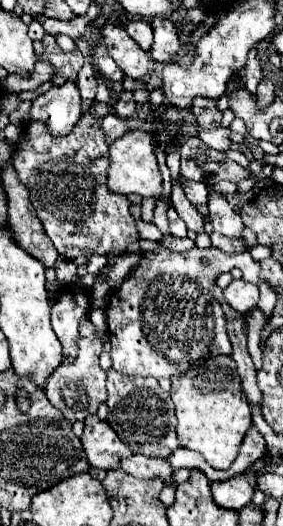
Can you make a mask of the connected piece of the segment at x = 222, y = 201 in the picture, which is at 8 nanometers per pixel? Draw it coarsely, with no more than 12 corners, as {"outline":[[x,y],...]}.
{"outline":[[225,193],[209,197],[213,231],[239,237],[243,221]]}

